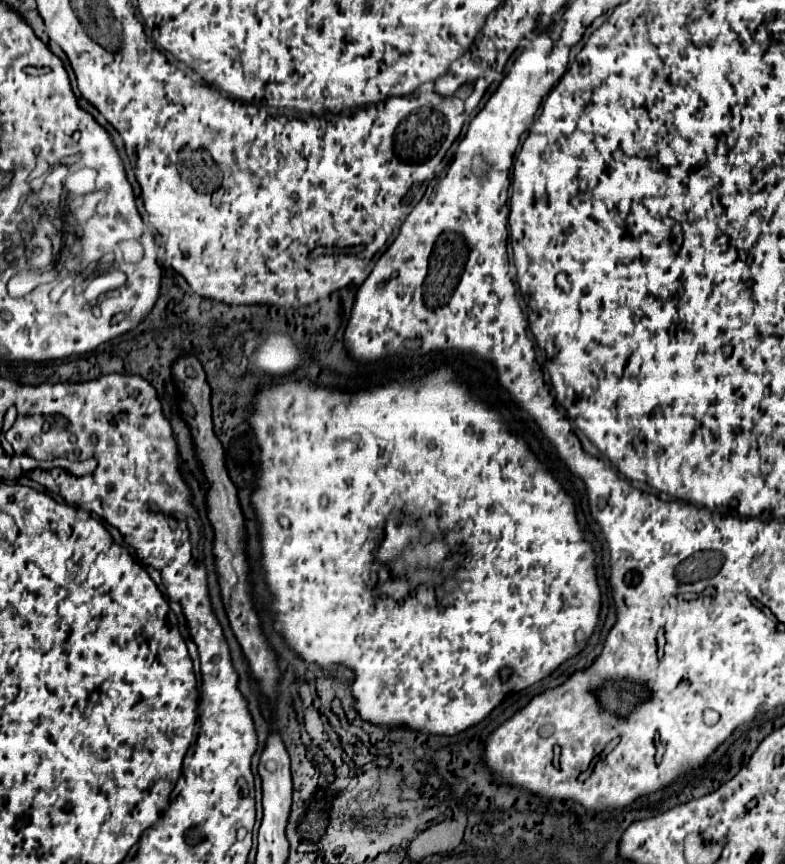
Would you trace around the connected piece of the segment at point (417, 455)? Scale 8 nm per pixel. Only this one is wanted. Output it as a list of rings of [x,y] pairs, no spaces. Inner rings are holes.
[[[440,367],[440,369],[438,369],[438,371],[434,371],[434,373],[430,373],[430,375],[428,375],[428,377],[424,377],[424,379],[418,379],[418,381],[410,381],[410,383],[386,383],[386,385],[382,385],[382,387],[376,387],[376,389],[370,389],[370,391],[360,391],[360,393],[356,393],[356,395],[346,395],[346,393],[340,393],[340,391],[336,391],[336,389],[324,389],[324,387],[322,387],[322,385],[312,385],[312,383],[308,383],[308,381],[298,381],[298,383],[294,383],[294,381],[284,381],[284,383],[278,383],[278,385],[274,385],[274,387],[262,387],[262,391],[260,391],[260,393],[258,393],[258,397],[256,397],[256,401],[254,401],[254,405],[252,405],[252,411],[250,411],[250,425],[252,425],[252,429],[254,429],[254,431],[256,431],[256,437],[258,437],[258,443],[260,443],[260,449],[262,449],[262,453],[260,453],[260,461],[262,461],[262,469],[260,469],[260,475],[258,475],[258,489],[256,489],[256,491],[254,491],[254,497],[252,497],[252,501],[254,501],[254,507],[256,507],[256,515],[258,515],[258,519],[260,519],[260,533],[262,533],[262,555],[264,555],[264,569],[266,569],[266,581],[268,581],[268,585],[270,585],[270,591],[272,591],[272,595],[274,595],[274,599],[276,599],[276,601],[272,601],[272,605],[270,605],[270,609],[272,609],[272,613],[274,613],[274,615],[276,615],[276,625],[274,625],[274,629],[276,629],[276,631],[280,631],[280,633],[282,633],[282,635],[284,635],[284,639],[286,639],[286,643],[288,643],[288,645],[290,645],[290,647],[292,647],[292,649],[294,649],[294,651],[296,651],[296,653],[298,653],[298,655],[300,655],[300,657],[304,657],[304,659],[306,659],[306,661],[318,661],[318,663],[320,663],[320,665],[322,665],[322,667],[324,667],[324,669],[326,669],[326,667],[328,667],[328,665],[332,665],[332,663],[344,663],[344,665],[348,665],[348,667],[350,667],[350,669],[352,669],[352,671],[354,671],[354,685],[352,685],[352,693],[354,693],[354,697],[356,697],[356,701],[358,701],[358,703],[356,703],[356,711],[358,711],[358,713],[360,713],[360,715],[362,715],[362,719],[368,719],[368,721],[372,721],[372,723],[376,723],[376,725],[384,725],[384,723],[386,723],[386,725],[390,725],[390,727],[394,727],[394,725],[400,725],[400,723],[406,723],[406,725],[408,725],[408,727],[412,727],[412,729],[420,729],[420,731],[424,731],[424,733],[436,733],[436,735],[454,735],[454,733],[458,733],[458,731],[462,731],[462,729],[466,729],[466,727],[470,727],[470,725],[474,725],[474,723],[478,723],[478,721],[482,721],[482,719],[484,719],[484,717],[486,717],[486,715],[488,715],[488,713],[490,713],[490,711],[492,711],[492,709],[494,709],[494,707],[496,707],[496,705],[498,705],[498,703],[500,703],[500,701],[502,701],[502,699],[504,699],[504,695],[506,695],[506,693],[508,693],[508,691],[520,691],[520,689],[524,689],[524,687],[530,687],[530,685],[534,685],[534,683],[536,683],[536,681],[540,681],[540,679],[542,679],[542,677],[546,677],[546,675],[548,675],[548,673],[552,673],[552,671],[554,671],[554,669],[556,669],[556,667],[558,667],[558,665],[560,665],[560,663],[562,663],[562,661],[566,661],[566,659],[568,659],[568,657],[572,657],[572,655],[574,655],[574,653],[576,653],[576,647],[578,647],[578,641],[576,641],[576,631],[582,631],[582,633],[584,633],[584,635],[586,635],[586,637],[590,637],[590,635],[592,635],[592,631],[594,631],[594,627],[596,627],[596,621],[598,621],[598,613],[600,613],[600,587],[598,587],[598,581],[596,581],[596,571],[594,571],[594,553],[592,553],[592,547],[590,547],[590,545],[588,545],[588,543],[586,543],[586,541],[584,541],[584,539],[582,539],[582,537],[580,537],[580,527],[578,527],[578,523],[576,523],[576,513],[574,513],[574,503],[572,503],[572,499],[570,499],[570,495],[566,495],[566,493],[564,493],[564,489],[562,489],[562,487],[560,487],[560,485],[558,485],[558,483],[556,483],[556,481],[554,481],[554,477],[552,477],[552,475],[550,475],[550,473],[548,473],[548,471],[546,471],[546,467],[544,467],[544,465],[542,465],[542,463],[540,463],[540,461],[538,461],[538,459],[536,459],[536,457],[534,457],[534,455],[532,455],[532,453],[530,453],[530,451],[528,451],[528,447],[526,447],[526,443],[524,443],[524,441],[522,441],[522,439],[520,439],[520,437],[514,437],[514,435],[512,435],[512,433],[510,433],[510,431],[508,431],[508,427],[506,427],[506,425],[504,425],[504,421],[502,421],[502,419],[500,419],[500,417],[498,417],[498,415],[496,415],[496,413],[492,413],[492,411],[488,411],[488,409],[486,409],[486,407],[484,407],[484,405],[482,405],[482,403],[480,403],[480,401],[478,401],[478,399],[476,399],[476,397],[472,397],[472,395],[470,395],[470,391],[468,391],[468,389],[466,389],[466,385],[464,385],[464,383],[462,383],[462,381],[460,381],[460,379],[458,379],[458,377],[456,377],[456,375],[454,375],[454,373],[452,373],[452,371],[450,371],[450,369],[448,369],[448,367]],[[280,517],[288,517],[288,519],[290,519],[290,529],[284,529],[284,527],[282,527],[282,525],[280,525]],[[413,539],[414,539],[414,549],[415,549],[415,546],[416,546],[416,548],[417,548],[417,544],[419,544],[419,541],[422,541],[422,543],[432,543],[432,541],[436,541],[436,539],[438,539],[438,541],[442,541],[442,542],[441,542],[441,544],[429,544],[429,545],[422,545],[422,546],[421,546],[421,549],[419,549],[419,551],[421,551],[421,552],[414,552],[414,551],[413,551],[413,552],[404,552],[404,551],[405,551],[405,550],[406,550],[406,549],[407,549],[407,548],[409,548],[409,544],[410,544],[410,543],[412,543],[412,542],[413,542]],[[410,568],[413,568],[413,569],[414,569],[414,568],[420,568],[420,577],[425,577],[425,582],[427,582],[427,583],[422,583],[422,585],[418,585],[418,591],[412,591],[412,593],[410,593],[410,595],[408,595],[408,597],[406,597],[406,599],[404,599],[404,598],[405,598],[405,596],[406,596],[406,595],[407,595],[407,594],[408,594],[408,589],[409,589],[409,584],[408,584],[408,583],[407,583],[407,581],[405,581],[405,580],[398,580],[398,581],[391,581],[391,582],[388,582],[388,581],[390,581],[390,579],[392,579],[392,575],[393,575],[393,576],[404,576],[404,575],[405,575],[405,573],[406,573],[406,572],[407,572],[407,571],[408,571],[408,569],[410,569]]]

